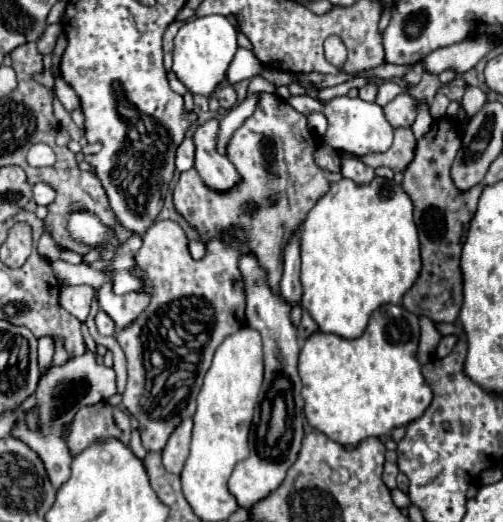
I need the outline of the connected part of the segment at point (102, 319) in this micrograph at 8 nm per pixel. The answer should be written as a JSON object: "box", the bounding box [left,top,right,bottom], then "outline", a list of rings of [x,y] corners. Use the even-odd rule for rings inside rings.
{"box":[96,310,116,336],"outline":[[[98,310],[98,314],[96,314],[96,328],[102,336],[114,336],[114,332],[116,332],[116,326],[114,326],[112,318],[102,310]]]}

